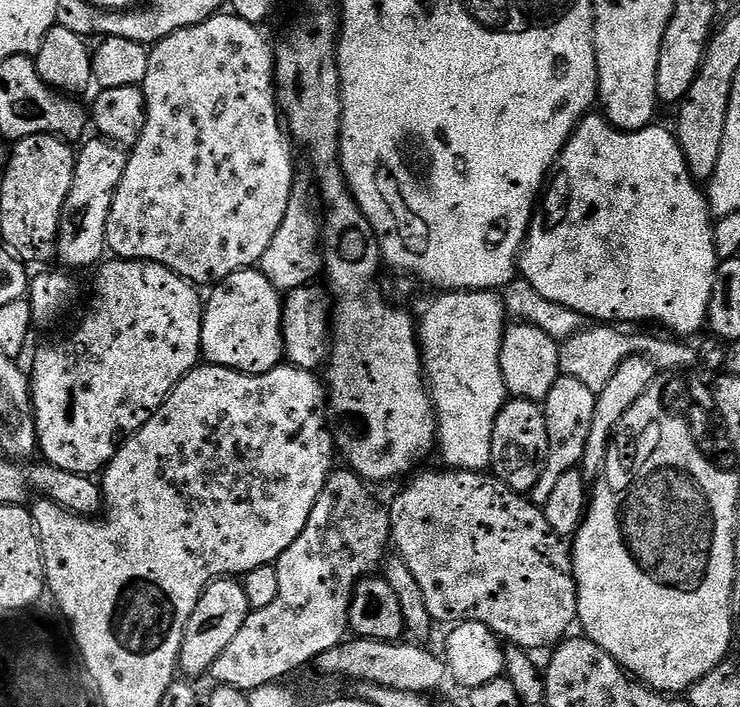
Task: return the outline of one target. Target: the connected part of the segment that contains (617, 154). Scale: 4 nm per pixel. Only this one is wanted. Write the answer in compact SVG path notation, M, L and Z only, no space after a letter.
M589 114L576 126L572 137L560 151L560 156L542 189L542 195L532 214L532 224L528 227L528 238L524 242L518 257L518 272L530 286L550 302L576 311L580 316L592 322L607 322L612 326L632 326L628 324L661 324L669 328L676 338L692 338L696 331L708 322L708 307L716 281L716 251L714 250L714 217L708 206L705 189L690 174L686 166L686 158L682 154L680 144L671 131L649 126L639 128L636 132L622 132L609 124L600 114Z

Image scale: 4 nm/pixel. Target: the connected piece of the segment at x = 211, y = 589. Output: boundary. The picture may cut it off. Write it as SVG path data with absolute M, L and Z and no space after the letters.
M236 578L215 580L202 594L198 606L194 606L194 614L190 614L190 622L186 626L186 634L182 638L179 671L188 676L200 676L211 673L212 664L234 642L238 630L242 630L242 622L246 622L250 609L246 602L243 583Z

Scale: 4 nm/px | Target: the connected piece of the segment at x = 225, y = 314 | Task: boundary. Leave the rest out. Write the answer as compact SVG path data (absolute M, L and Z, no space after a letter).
M247 268L230 274L211 289L204 304L202 318L202 342L200 351L203 359L209 364L217 364L230 370L246 374L266 374L280 367L284 354L282 338L282 296L272 283L256 268Z

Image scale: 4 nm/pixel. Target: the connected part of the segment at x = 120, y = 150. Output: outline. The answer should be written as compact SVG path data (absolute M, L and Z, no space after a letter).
M103 138L95 139L85 139L79 145L81 148L76 152L74 182L70 182L70 194L66 194L66 202L60 215L60 227L56 230L55 255L58 260L60 256L61 262L65 264L61 265L68 270L88 268L91 264L96 266L105 259L106 218L110 214L118 182L128 165L128 156L123 147Z

